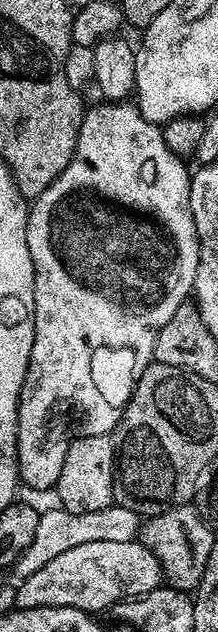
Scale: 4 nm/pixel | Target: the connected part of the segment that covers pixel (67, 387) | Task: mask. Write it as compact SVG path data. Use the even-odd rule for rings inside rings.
M99 101L87 108L82 117L82 125L78 129L76 138L76 148L72 154L72 160L66 165L58 177L48 186L44 192L36 199L31 200L30 210L28 213L28 224L26 225L26 245L30 245L30 257L34 261L34 349L30 349L30 365L26 369L26 377L22 381L22 393L18 401L18 441L16 442L16 460L20 466L20 483L26 486L33 486L34 489L52 489L55 488L58 476L62 473L62 461L66 461L66 453L74 440L91 435L107 435L115 432L116 422L124 416L124 407L130 401L132 389L136 386L136 380L140 378L144 368L148 366L152 359L152 350L156 344L156 338L160 332L160 327L174 317L174 313L184 302L193 294L192 286L194 277L198 273L198 249L200 242L194 229L194 217L190 213L190 171L184 168L185 160L181 156L175 155L174 152L166 145L162 137L160 127L155 123L146 121L142 117L139 106L132 101Z

